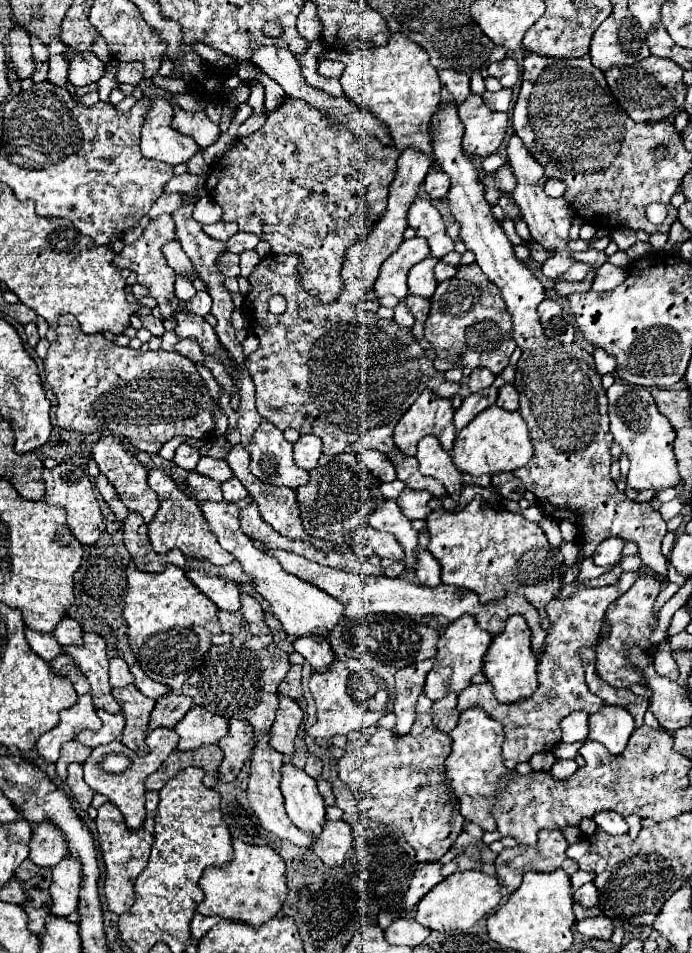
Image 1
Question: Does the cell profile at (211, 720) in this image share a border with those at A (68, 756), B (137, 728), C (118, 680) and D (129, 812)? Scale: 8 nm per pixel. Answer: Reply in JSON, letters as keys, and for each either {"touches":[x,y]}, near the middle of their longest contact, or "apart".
{"A":"apart","B":"apart","C":"apart","D":{"touches":[178,737]}}

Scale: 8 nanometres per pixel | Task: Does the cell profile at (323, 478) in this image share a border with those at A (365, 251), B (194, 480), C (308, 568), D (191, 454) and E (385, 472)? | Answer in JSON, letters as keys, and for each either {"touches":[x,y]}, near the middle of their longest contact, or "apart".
{"A":{"touches":[340,453]},"B":"apart","C":"apart","D":"apart","E":{"touches":[367,468]}}

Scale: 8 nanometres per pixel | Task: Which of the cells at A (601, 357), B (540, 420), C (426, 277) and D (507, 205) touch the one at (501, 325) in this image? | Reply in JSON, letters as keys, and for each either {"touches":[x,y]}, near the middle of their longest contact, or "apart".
{"A":"apart","B":{"touches":[502,298]},"C":{"touches":[434,291]},"D":"apart"}

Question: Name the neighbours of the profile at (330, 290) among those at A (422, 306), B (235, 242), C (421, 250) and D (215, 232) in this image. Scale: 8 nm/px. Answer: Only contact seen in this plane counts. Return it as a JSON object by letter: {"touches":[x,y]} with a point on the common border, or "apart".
{"A":"apart","B":{"touches":[251,233]},"C":"apart","D":{"touches":[231,221]}}

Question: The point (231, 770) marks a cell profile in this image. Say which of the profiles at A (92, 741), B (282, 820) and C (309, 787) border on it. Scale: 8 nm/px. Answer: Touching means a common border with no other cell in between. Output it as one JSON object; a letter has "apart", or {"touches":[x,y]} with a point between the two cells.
{"A":"apart","B":{"touches":[254,746]},"C":"apart"}

